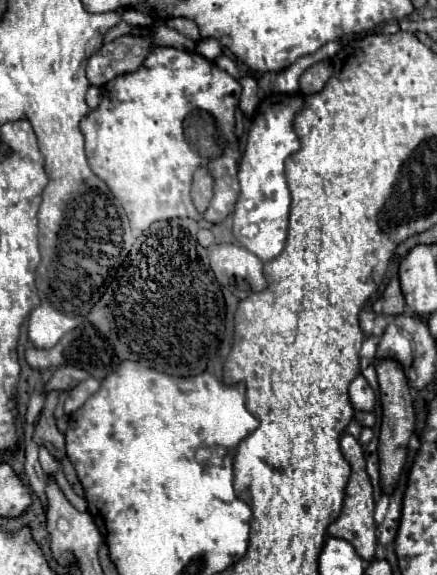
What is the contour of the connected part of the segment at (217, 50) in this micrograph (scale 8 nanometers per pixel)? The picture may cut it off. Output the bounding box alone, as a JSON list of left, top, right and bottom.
[197,39,221,61]

